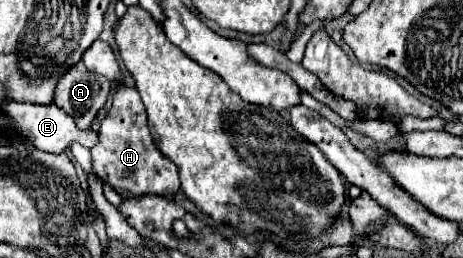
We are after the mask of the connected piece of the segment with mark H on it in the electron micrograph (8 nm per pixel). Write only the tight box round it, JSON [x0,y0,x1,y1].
[90,86,180,198]

